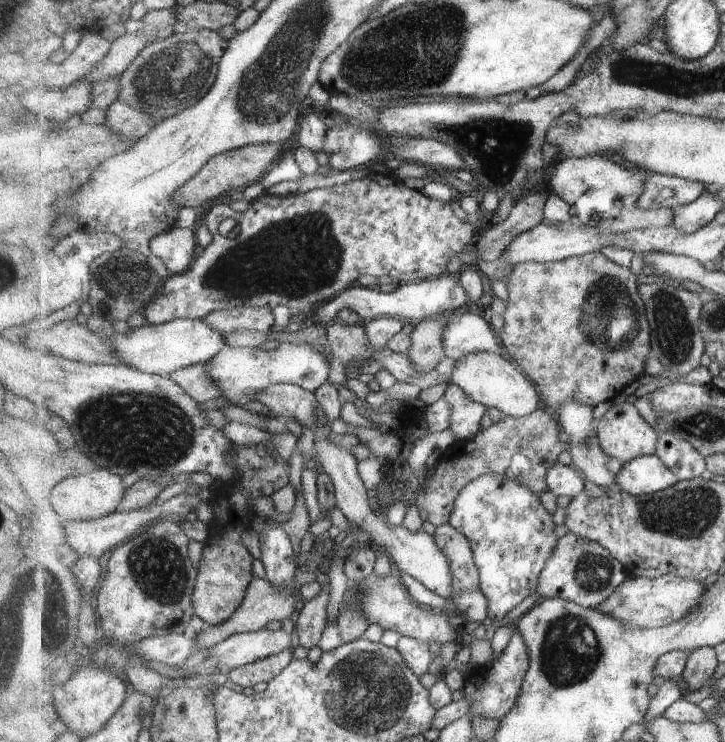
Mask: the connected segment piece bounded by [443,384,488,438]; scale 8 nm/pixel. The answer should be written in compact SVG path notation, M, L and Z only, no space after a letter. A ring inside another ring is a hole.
M451 384L443 395L451 406L451 430L455 428L462 436L471 438L481 430L481 418L488 408L462 393L458 385Z

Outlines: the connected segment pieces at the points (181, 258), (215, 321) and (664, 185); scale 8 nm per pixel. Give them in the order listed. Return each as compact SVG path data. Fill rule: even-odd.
M170 228L151 243L154 256L161 259L174 276L185 274L192 268L198 245L193 228Z
M244 305L223 311L214 311L205 320L213 329L223 335L239 330L267 333L275 324L275 316L271 314L271 309Z
M651 173L645 182L644 194L635 204L641 209L675 209L692 204L708 189L698 181L691 181L672 175Z

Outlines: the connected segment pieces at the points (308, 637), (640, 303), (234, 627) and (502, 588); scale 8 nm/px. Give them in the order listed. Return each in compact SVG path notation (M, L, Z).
M323 585L324 592L314 600L307 601L300 610L297 625L294 629L296 644L311 651L321 642L323 630L327 626L327 602L329 602L329 586Z
M601 251L588 253L582 256L573 256L558 262L534 262L528 261L514 266L513 273L509 278L508 290L510 293L506 304L504 316L505 326L498 333L507 357L520 368L520 370L536 385L542 401L547 406L558 412L558 408L566 399L576 397L580 402L594 407L601 402L610 401L615 403L622 397L623 392L636 379L645 375L645 360L652 355L652 326L648 320L648 312L644 298L641 297L635 274L629 268L620 266L604 256Z
M255 578L248 586L243 603L227 622L223 622L219 625L205 624L199 632L193 633L190 631L190 633L194 639L198 640L203 648L210 648L223 643L225 640L228 640L231 636L237 635L238 633L258 632L268 627L273 621L281 621L284 618L293 616L293 612L297 610L295 596L298 593L297 591L301 594L301 588L303 588L303 586L297 586L295 580L292 581L291 585L285 588L277 587L265 578Z
M500 475L475 479L458 496L450 524L471 542L481 574L481 589L489 600L489 622L498 624L536 593L545 564L557 545L553 516L524 485Z

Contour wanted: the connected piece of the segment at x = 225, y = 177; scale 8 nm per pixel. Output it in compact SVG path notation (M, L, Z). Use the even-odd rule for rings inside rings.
M272 143L248 145L216 155L212 160L209 160L208 164L204 165L204 168L201 168L200 172L197 172L196 176L193 176L192 180L189 180L176 192L176 200L185 207L195 209L209 200L223 196L223 194L242 190L261 181L283 153L281 144Z

